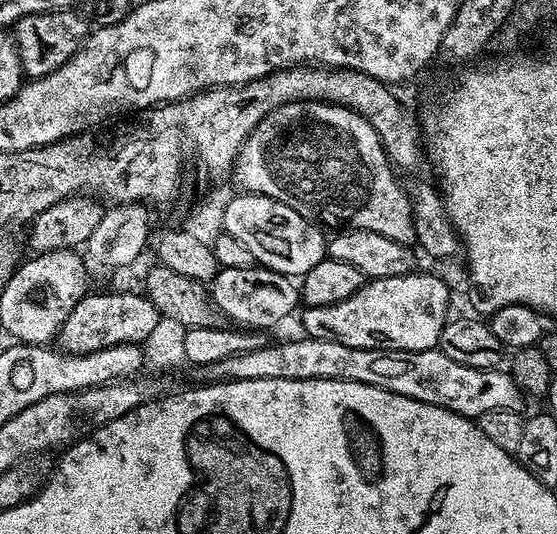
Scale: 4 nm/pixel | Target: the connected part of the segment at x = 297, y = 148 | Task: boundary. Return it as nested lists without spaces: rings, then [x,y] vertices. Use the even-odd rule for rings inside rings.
[[[290,102],[273,112],[269,112],[269,116],[265,116],[265,120],[261,120],[261,124],[257,124],[257,128],[253,128],[253,132],[239,149],[239,155],[236,156],[233,167],[235,182],[239,185],[238,189],[240,191],[269,196],[273,200],[293,208],[293,212],[297,212],[305,220],[314,222],[320,228],[326,228],[331,232],[338,232],[347,227],[353,230],[364,230],[365,232],[381,232],[381,236],[389,236],[389,240],[411,244],[415,242],[415,225],[411,215],[411,199],[408,191],[404,187],[402,190],[395,183],[394,173],[396,174],[396,171],[393,169],[392,163],[388,162],[387,154],[383,150],[383,145],[373,126],[362,118],[356,110],[351,110],[348,106],[335,106],[331,102]]]

